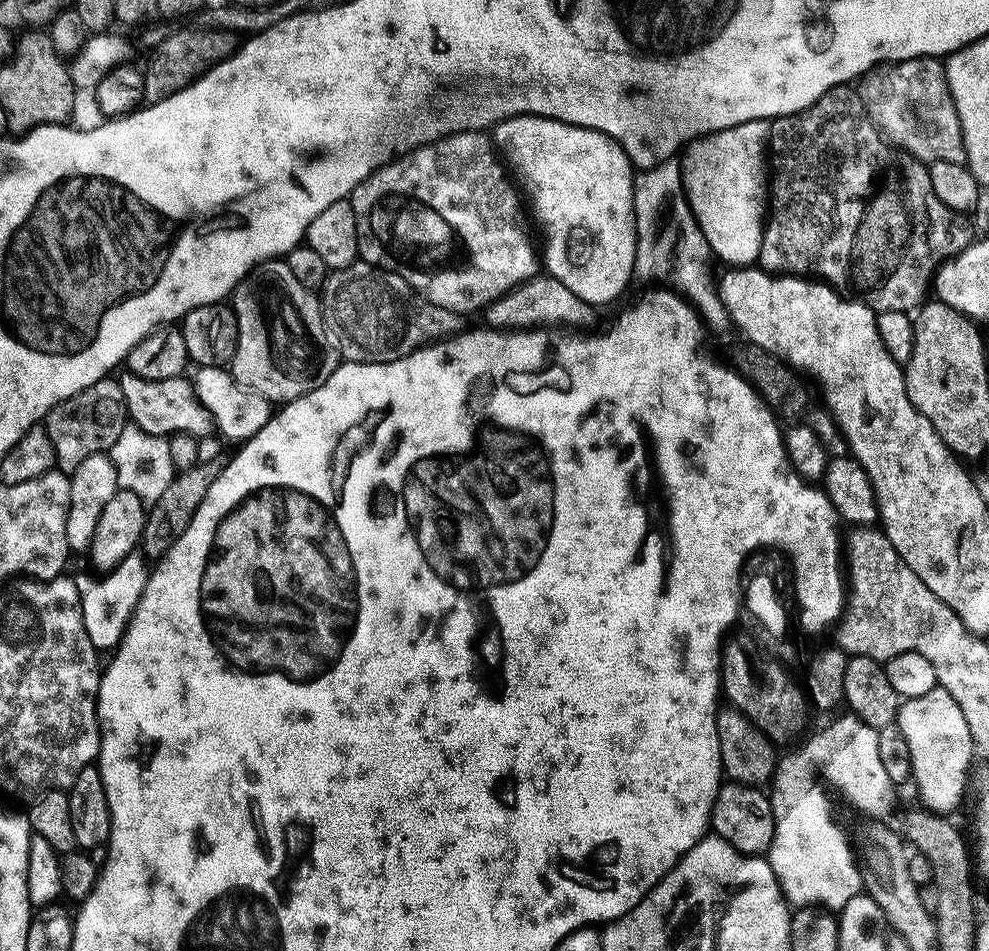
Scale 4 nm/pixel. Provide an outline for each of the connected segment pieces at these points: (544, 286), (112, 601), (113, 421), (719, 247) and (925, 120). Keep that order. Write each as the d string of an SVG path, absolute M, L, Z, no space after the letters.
M537 274L530 280L524 281L517 288L512 288L500 300L495 300L483 309L482 316L489 329L492 330L552 330L555 324L588 324L592 320L593 305L582 302L582 298L578 298L578 294L573 294L566 286L562 286L562 282L558 282L558 278L547 274Z
M139 551L131 552L118 568L112 569L107 576L98 577L100 579L92 578L88 574L75 577L86 630L90 634L91 644L97 650L115 649L123 639L128 621L136 610L148 577L148 565L146 566L140 555L142 554Z
M105 378L86 386L78 394L51 408L47 414L46 427L54 442L57 465L61 469L71 470L86 462L90 454L107 453L114 442L118 442L118 434L122 434L129 422L126 398L119 379Z
M751 120L742 122L738 126L730 126L717 132L710 132L704 136L697 136L683 149L682 152L682 181L684 183L684 195L688 198L688 205L692 207L692 217L696 219L696 225L702 230L704 241L712 249L713 257L718 261L725 260L728 266L752 266L760 259L762 250L762 238L766 213L770 208L770 124L767 120Z
M922 56L914 60L894 60L877 64L875 68L871 68L858 80L858 91L860 94L860 101L864 107L864 115L872 121L874 127L878 129L881 136L889 145L895 146L899 151L906 152L910 156L916 157L921 162L931 162L933 160L941 160L942 162L958 162L959 164L965 163L966 153L964 151L964 131L960 129L960 119L956 113L956 107L952 101L952 95L948 89L948 78L944 75L944 64L939 59Z

